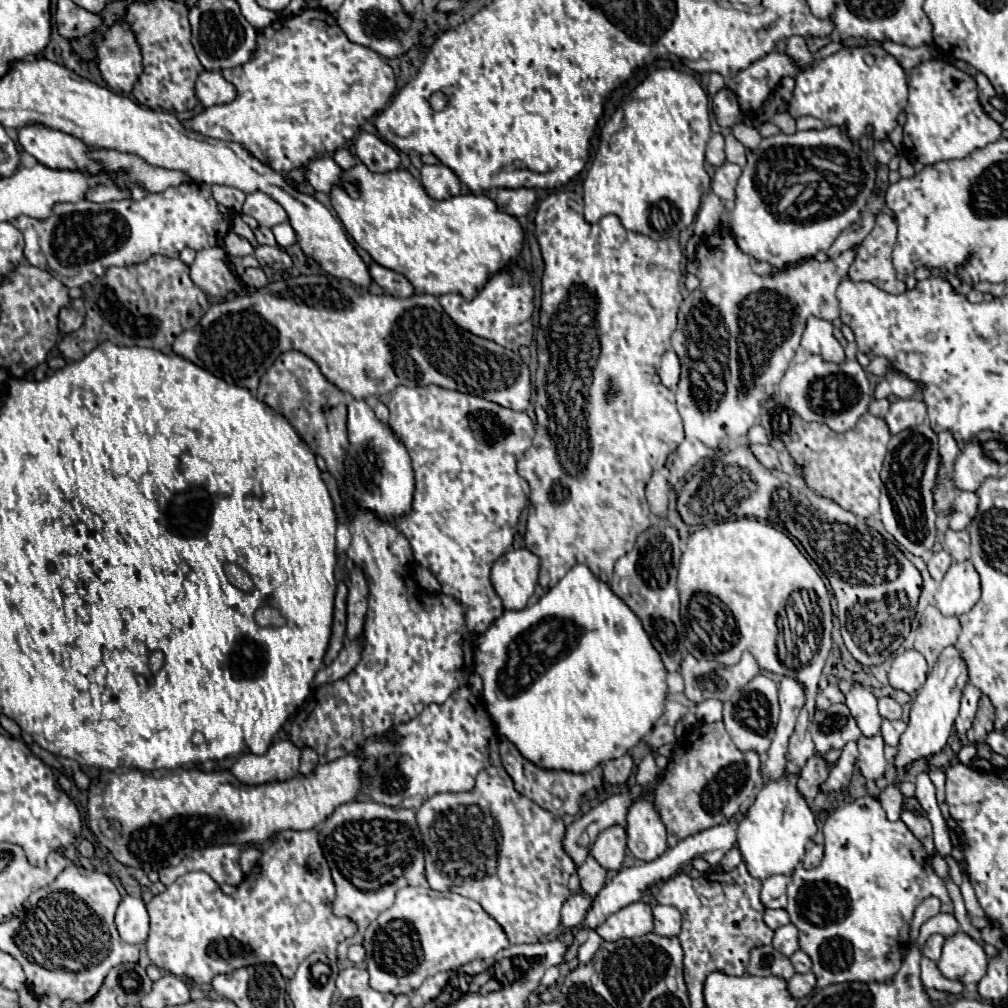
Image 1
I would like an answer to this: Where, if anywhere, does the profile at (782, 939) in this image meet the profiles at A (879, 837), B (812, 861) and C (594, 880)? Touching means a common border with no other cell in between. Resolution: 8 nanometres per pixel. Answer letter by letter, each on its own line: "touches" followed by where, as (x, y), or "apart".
A: touches (797, 934)
B: apart
C: apart

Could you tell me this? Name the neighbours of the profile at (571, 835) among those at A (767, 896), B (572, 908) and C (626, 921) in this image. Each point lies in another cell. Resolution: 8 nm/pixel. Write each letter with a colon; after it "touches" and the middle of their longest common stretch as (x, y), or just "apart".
A: apart
B: apart
C: apart

